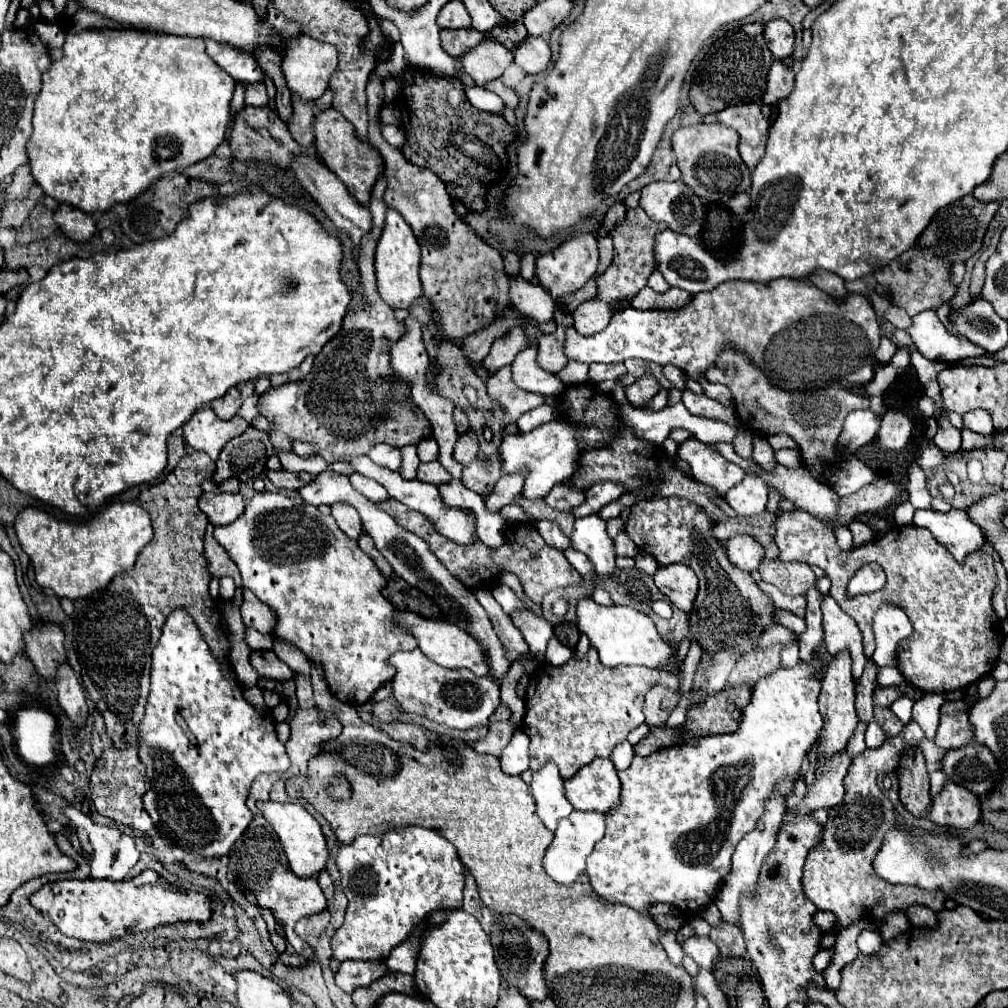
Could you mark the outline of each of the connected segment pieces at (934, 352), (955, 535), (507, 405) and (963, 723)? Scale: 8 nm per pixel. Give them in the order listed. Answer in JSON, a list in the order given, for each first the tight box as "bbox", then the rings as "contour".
[{"bbox":[908,311,984,363],"contour":[[[922,311],[920,315],[912,317],[912,327],[908,329],[908,333],[914,339],[916,349],[932,361],[954,363],[966,357],[984,355],[984,351],[968,339],[950,335],[940,323],[936,311]]]},{"bbox":[912,509,986,561],"contour":[[[918,509],[912,521],[916,527],[928,529],[942,545],[950,549],[950,553],[960,561],[966,553],[980,549],[986,541],[982,539],[982,531],[966,519],[964,511],[950,509],[948,513],[938,513],[932,509]]]},{"bbox":[488,365,546,429],"contour":[[[510,365],[498,369],[494,375],[490,375],[490,379],[488,379],[488,395],[504,411],[504,419],[502,419],[504,429],[514,427],[522,413],[526,413],[530,409],[536,409],[536,407],[546,403],[544,395],[524,391],[512,381]]]},{"bbox":[934,681,978,749],"contour":[[[978,681],[968,685],[966,699],[946,701],[940,707],[940,725],[938,725],[938,731],[934,737],[934,743],[938,747],[958,749],[958,747],[968,745],[972,741],[972,731],[970,731],[970,723],[968,723],[968,709],[974,703],[970,699],[978,699],[976,689],[978,689]]]}]

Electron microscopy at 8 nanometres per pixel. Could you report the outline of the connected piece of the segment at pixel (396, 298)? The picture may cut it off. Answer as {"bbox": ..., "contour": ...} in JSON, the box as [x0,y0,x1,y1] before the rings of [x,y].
{"bbox":[374,209,422,309],"contour":[[[388,209],[384,229],[382,229],[382,235],[376,245],[374,269],[376,269],[378,293],[390,307],[408,309],[422,295],[418,267],[420,267],[420,245],[414,237],[410,225],[402,219],[402,215],[398,211]]]}

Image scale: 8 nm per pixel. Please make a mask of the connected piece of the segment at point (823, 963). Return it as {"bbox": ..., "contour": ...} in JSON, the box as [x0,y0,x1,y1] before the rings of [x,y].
{"bbox":[813,950,832,972],"contour":[[[822,950],[819,951],[813,958],[813,966],[818,972],[822,972],[832,960],[832,951]]]}

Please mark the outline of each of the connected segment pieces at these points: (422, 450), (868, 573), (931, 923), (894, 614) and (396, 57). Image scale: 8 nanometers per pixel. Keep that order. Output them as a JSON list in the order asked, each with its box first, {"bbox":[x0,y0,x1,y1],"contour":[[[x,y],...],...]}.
[{"bbox":[418,437,438,463],"contour":[[[426,437],[418,443],[418,457],[424,463],[438,459],[438,443],[436,443],[434,437]]]},{"bbox":[848,565,886,597],"contour":[[[864,565],[848,583],[848,597],[856,597],[862,593],[878,591],[886,583],[884,571],[878,565]]]},{"bbox":[908,905,938,929],"contour":[[[914,905],[908,909],[908,917],[910,917],[910,923],[914,927],[920,927],[920,929],[928,929],[928,927],[936,927],[938,925],[938,919],[936,915],[926,909],[926,907],[920,907],[920,905]]]},{"bbox":[872,605,912,667],"contour":[[[884,605],[874,615],[874,635],[876,635],[876,651],[872,661],[878,667],[898,667],[898,645],[906,637],[910,637],[912,625],[906,613],[894,605]]]},{"bbox":[375,42,406,80],"contour":[[[400,42],[393,44],[391,56],[383,63],[379,63],[375,68],[375,74],[381,79],[385,80],[388,77],[398,79],[400,73],[406,67],[404,59],[404,49]]]}]

